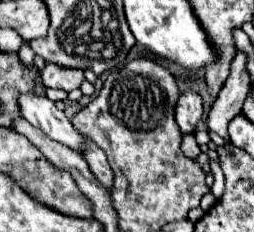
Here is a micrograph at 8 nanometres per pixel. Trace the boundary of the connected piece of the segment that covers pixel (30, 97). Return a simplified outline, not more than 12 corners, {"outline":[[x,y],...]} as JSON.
{"outline":[[20,93],[22,117],[70,149],[88,137],[78,133],[54,101]]}

